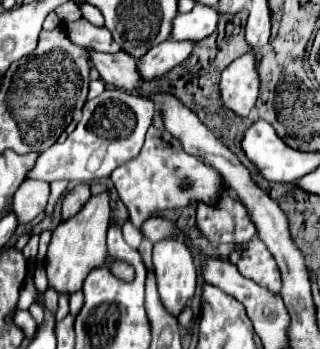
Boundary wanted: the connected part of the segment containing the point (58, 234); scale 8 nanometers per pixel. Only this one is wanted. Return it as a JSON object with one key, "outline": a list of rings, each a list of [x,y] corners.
{"outline":[[[105,190],[97,196],[91,196],[81,212],[77,212],[75,216],[71,216],[69,220],[61,222],[55,230],[53,230],[53,238],[47,250],[47,262],[45,262],[45,270],[47,270],[47,278],[49,278],[49,286],[53,286],[57,292],[77,292],[83,286],[85,276],[89,274],[89,268],[95,268],[99,264],[103,264],[105,256],[107,256],[107,248],[105,248],[105,234],[109,228],[109,196],[111,192]]]}

